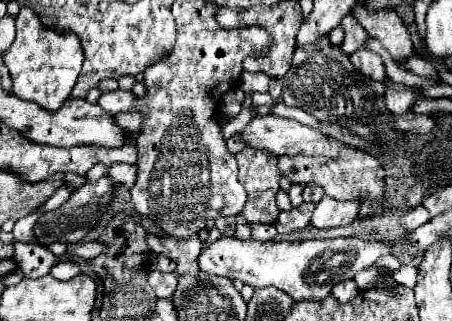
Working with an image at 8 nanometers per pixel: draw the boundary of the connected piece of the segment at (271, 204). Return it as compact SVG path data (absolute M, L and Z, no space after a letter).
M244 148L236 154L240 184L248 192L248 202L242 210L244 218L254 224L274 224L280 208L276 208L276 192L278 192L278 158L272 152L264 152L258 148Z

